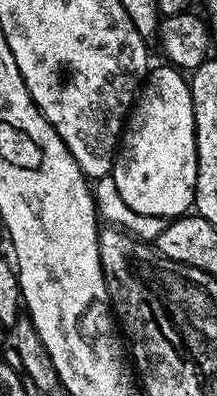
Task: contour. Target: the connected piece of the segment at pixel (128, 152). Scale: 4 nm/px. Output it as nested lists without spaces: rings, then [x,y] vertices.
[[[172,64],[154,65],[146,74],[135,105],[123,130],[123,141],[113,163],[111,175],[119,196],[129,209],[147,217],[172,220],[188,215],[197,192],[197,129],[193,101],[186,75]]]

